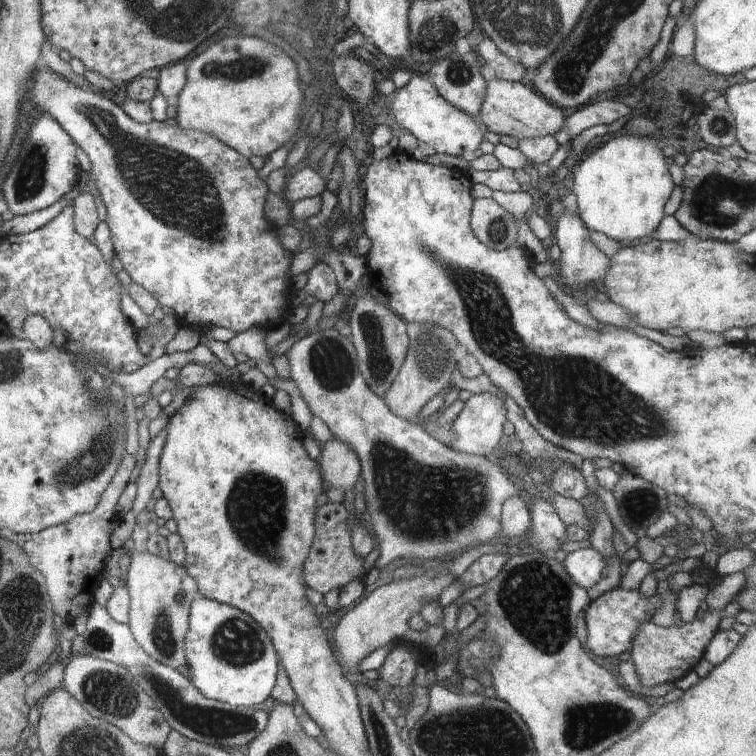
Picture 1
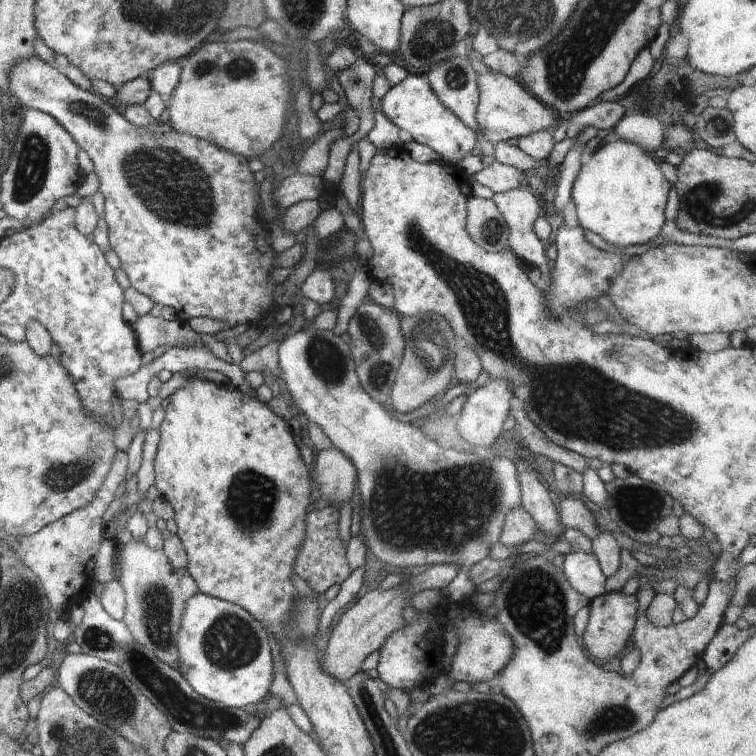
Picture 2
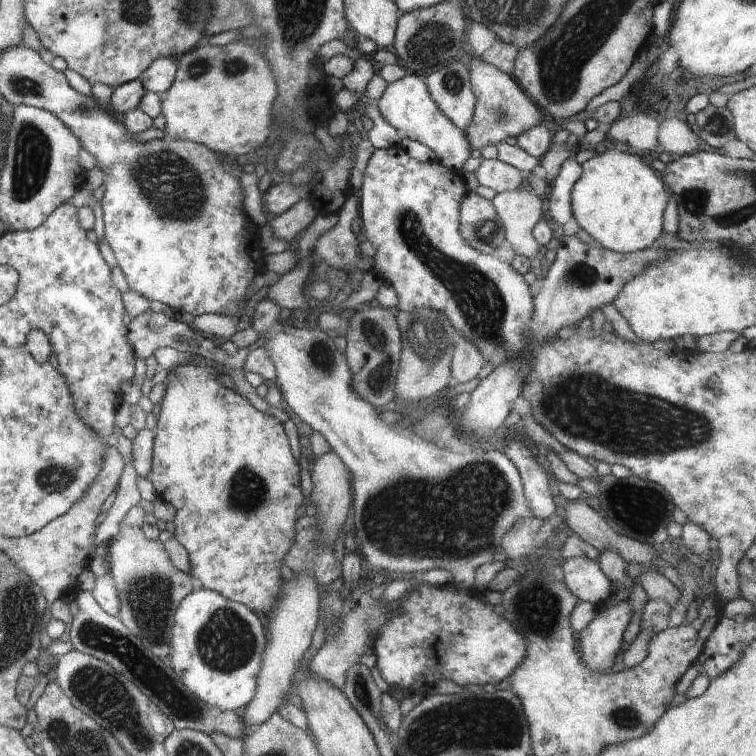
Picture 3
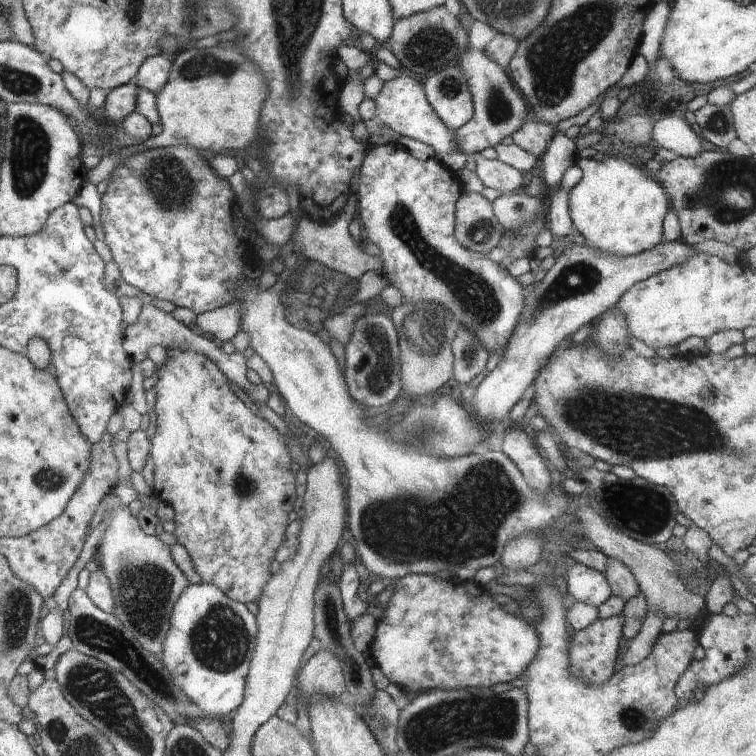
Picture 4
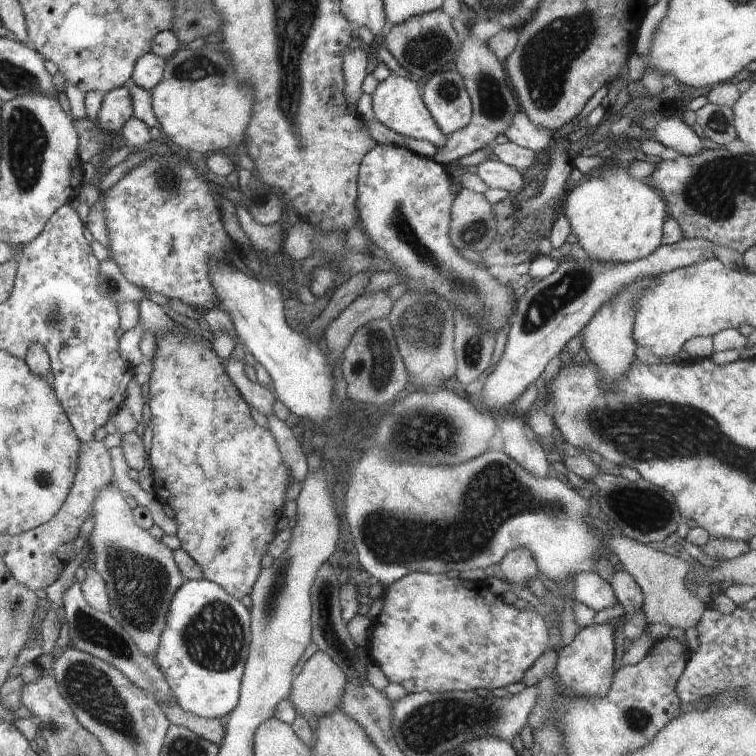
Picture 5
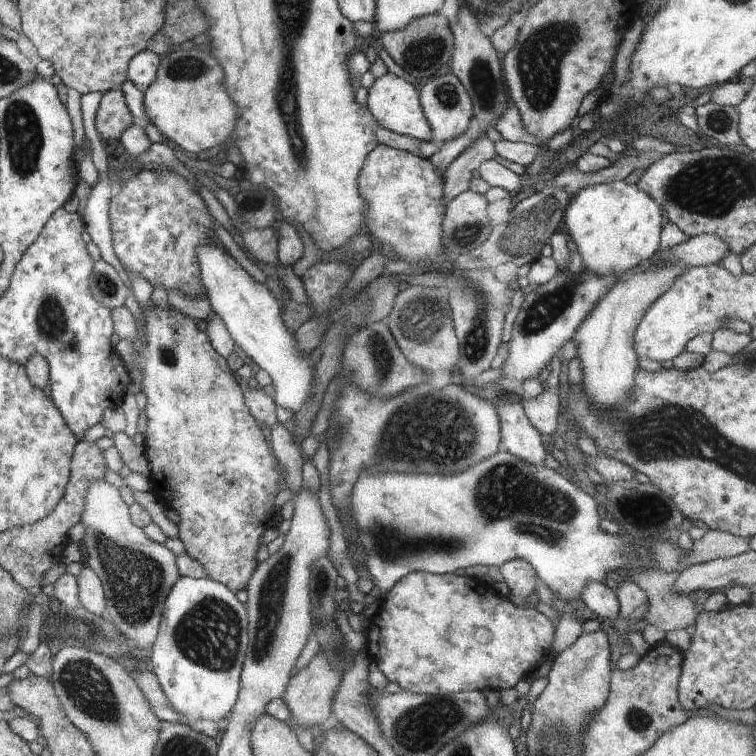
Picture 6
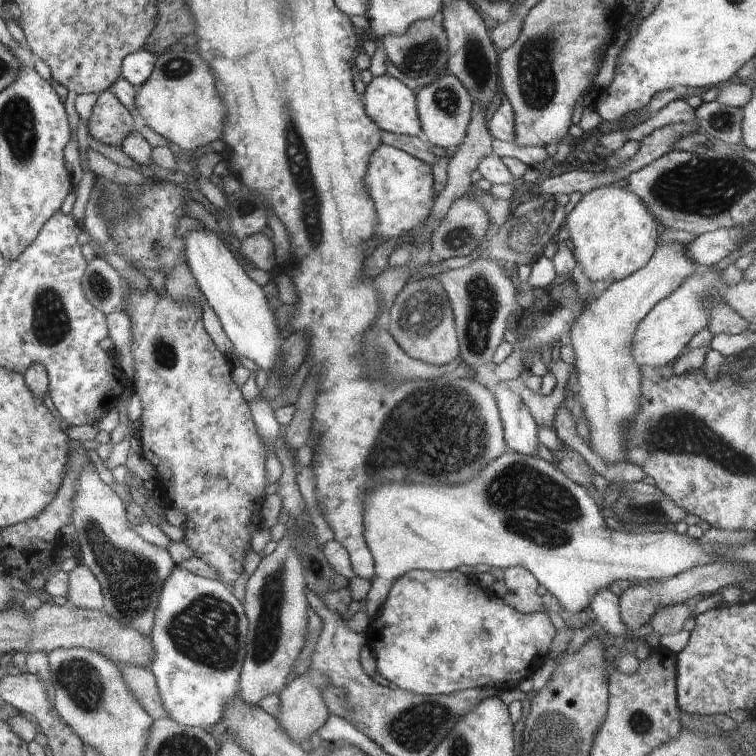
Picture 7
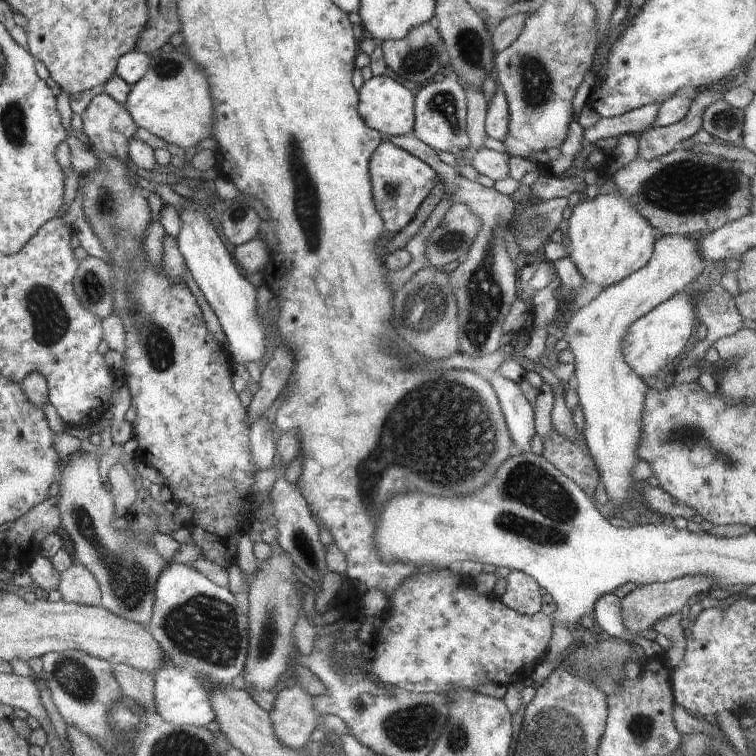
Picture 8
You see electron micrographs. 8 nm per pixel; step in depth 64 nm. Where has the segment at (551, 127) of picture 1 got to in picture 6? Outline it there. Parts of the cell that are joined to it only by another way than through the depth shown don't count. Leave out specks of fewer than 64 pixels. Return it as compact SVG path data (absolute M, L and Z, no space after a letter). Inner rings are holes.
M466 5L459 6L456 21L449 24L453 36L453 53L449 64L449 71L454 73L458 80L465 86L466 92L473 102L473 117L468 130L461 136L446 141L438 146L437 151L430 156L429 161L439 172L444 180L447 166L480 135L486 135L487 126L494 126L496 119L504 112L504 109L512 105L507 96L507 88L503 78L501 56L492 46L488 36L480 31L480 17Z

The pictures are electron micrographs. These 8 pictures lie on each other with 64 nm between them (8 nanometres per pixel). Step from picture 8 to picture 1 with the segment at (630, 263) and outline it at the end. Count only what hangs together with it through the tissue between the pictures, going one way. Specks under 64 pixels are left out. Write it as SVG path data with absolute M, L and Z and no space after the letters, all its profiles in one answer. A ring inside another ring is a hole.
M608 136L604 146L576 164L569 185L577 200L576 214L591 232L603 232L623 244L636 244L651 238L664 218L664 207L675 185L668 173L671 160L663 156L664 142L651 138Z

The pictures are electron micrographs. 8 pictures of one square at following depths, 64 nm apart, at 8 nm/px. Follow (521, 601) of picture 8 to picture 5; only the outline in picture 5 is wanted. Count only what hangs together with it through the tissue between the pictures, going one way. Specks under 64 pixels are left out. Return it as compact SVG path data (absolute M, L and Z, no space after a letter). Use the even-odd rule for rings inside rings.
M516 548L510 550L502 561L499 563L506 581L510 582L516 588L526 588L532 578L541 577L537 571L536 560L532 558L532 554L528 550Z

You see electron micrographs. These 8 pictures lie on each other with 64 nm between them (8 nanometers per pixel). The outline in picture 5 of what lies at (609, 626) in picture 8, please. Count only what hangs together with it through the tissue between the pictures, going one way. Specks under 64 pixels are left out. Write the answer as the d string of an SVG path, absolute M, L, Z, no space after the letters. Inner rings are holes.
M582 570L571 579L568 588L571 597L597 613L616 604L612 586L596 572Z

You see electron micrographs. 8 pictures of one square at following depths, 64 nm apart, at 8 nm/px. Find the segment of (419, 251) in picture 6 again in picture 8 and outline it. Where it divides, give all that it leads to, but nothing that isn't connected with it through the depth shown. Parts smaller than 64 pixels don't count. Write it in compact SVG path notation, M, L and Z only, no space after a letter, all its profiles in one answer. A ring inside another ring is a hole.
M382 140L372 153L369 162L372 194L376 210L384 221L384 228L390 232L400 232L415 217L422 201L436 186L437 172L419 158L390 140Z

